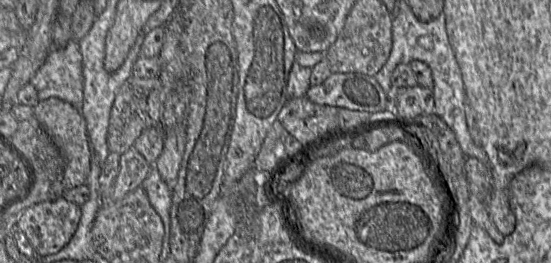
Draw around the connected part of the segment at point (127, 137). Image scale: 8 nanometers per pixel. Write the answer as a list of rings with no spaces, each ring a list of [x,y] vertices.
[[[130,76],[118,90],[111,108],[107,133],[109,151],[122,155],[133,146],[144,130],[161,126],[162,110],[162,85],[159,77],[143,79]]]

